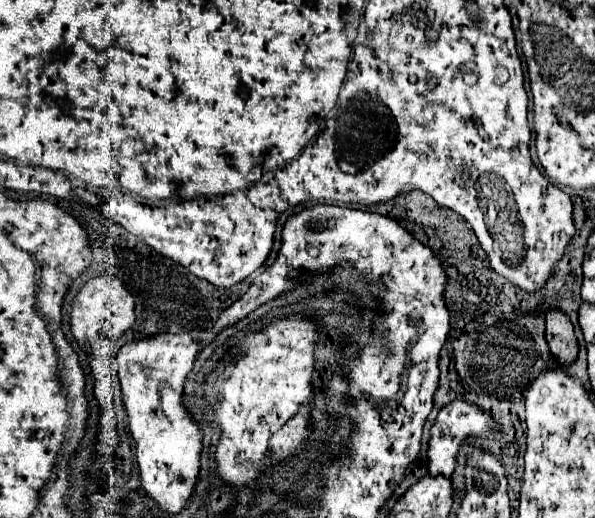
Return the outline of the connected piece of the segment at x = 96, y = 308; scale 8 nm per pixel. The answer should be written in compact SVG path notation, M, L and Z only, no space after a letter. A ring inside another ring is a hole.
M113 275L95 277L79 289L69 311L69 323L77 345L93 345L93 352L89 354L93 376L107 375L113 346L123 335L123 331L127 331L135 321L133 311L135 311L133 295Z

